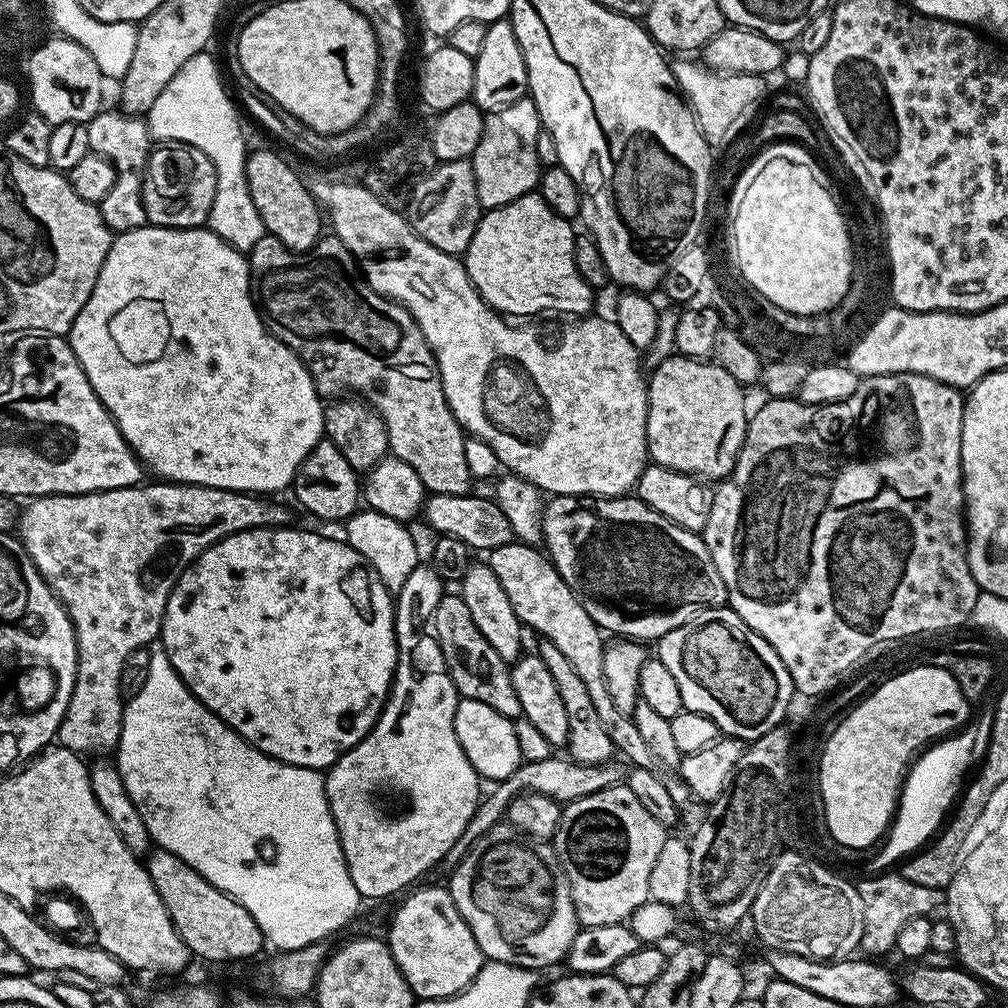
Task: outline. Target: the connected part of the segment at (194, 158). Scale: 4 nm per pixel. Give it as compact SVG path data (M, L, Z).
M175 142L153 147L148 153L143 177L149 225L158 228L202 228L207 225L208 215L214 206L216 171L202 150Z

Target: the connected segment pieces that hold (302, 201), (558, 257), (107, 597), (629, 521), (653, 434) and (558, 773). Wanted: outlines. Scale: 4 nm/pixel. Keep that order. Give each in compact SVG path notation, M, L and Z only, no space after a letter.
M253 147L251 151L249 151L248 161L246 162L246 182L250 186L250 198L254 198L254 206L258 210L258 218L262 218L262 222L264 223L265 233L274 238L278 238L278 242L285 244L292 252L311 252L312 249L316 247L317 240L321 239L322 236L322 231L320 232L320 212L322 216L322 208L316 197L312 195L311 187L309 187L307 183L304 185L303 178L300 177L298 173L292 172L291 166L288 165L278 153L271 152L268 148Z
M536 190L481 215L462 263L488 307L508 318L539 312L573 312L573 317L584 318L593 311L594 290L574 266L577 233L568 224Z
M149 482L141 483L139 486L134 488L119 488L118 490L106 490L105 492L87 492L86 494L74 494L73 496L38 496L27 501L28 504L25 508L21 507L18 512L18 539L20 543L24 545L26 554L31 558L34 566L41 574L41 578L48 583L48 587L52 589L52 592L55 594L57 599L60 600L60 603L63 604L64 609L68 611L69 618L72 619L74 634L76 635L77 642L77 668L76 668L76 681L74 682L74 690L72 691L72 697L70 702L66 706L66 714L64 715L64 721L61 722L58 729L58 744L61 748L69 748L72 752L78 752L81 754L87 754L87 752L108 752L111 753L113 749L119 745L120 742L120 731L124 725L124 706L125 701L120 695L120 679L122 678L122 666L126 662L126 658L130 654L134 654L134 650L139 648L148 648L151 645L151 640L161 635L162 625L164 623L164 611L168 605L168 599L172 593L172 587L180 581L180 576L183 574L191 564L196 561L196 559L203 554L205 550L210 547L212 544L216 544L220 540L225 540L228 536L233 536L239 532L245 532L251 528L282 528L289 523L288 512L283 508L282 505L278 504L277 499L274 498L265 498L260 494L253 494L250 492L235 492L234 490L222 490L221 488L207 488L206 486L198 486L197 484L174 484L171 482L152 482L156 484L148 484Z
M625 494L623 496L552 496L543 501L541 534L546 555L558 570L560 577L566 582L566 586L570 586L573 594L580 599L586 614L590 614L592 621L605 633L613 632L613 637L637 642L649 642L648 640L656 642L659 641L660 637L670 634L670 630L682 626L690 618L697 616L702 609L709 606L723 605L728 599L728 592L725 590L718 570L710 558L708 547L704 545L703 535L670 522L665 516L658 514L647 500L641 500L635 494Z
M679 354L667 356L661 364L651 369L646 383L648 386L646 438L651 463L653 465L656 463L657 469L684 472L687 476L699 478L704 482L725 480L734 470L738 454L744 449L750 419L749 409L744 409L745 389L742 385L734 378L730 378L730 374L726 374L726 370L722 370L720 364L704 358Z
M549 758L542 762L521 763L519 770L514 774L510 774L510 778L499 781L493 787L496 789L489 796L487 793L481 799L479 806L474 810L474 814L466 826L466 830L462 830L458 842L454 842L454 846L450 846L450 850L444 856L443 863L448 864L448 866L460 864L465 854L472 849L472 843L478 838L482 838L482 834L486 834L495 824L501 823L505 819L510 802L522 792L537 792L546 798L567 802L589 796L598 790L609 788L612 784L621 783L622 772L620 776L619 770L614 766L615 763L577 764L568 758L563 758L564 760L556 759Z

